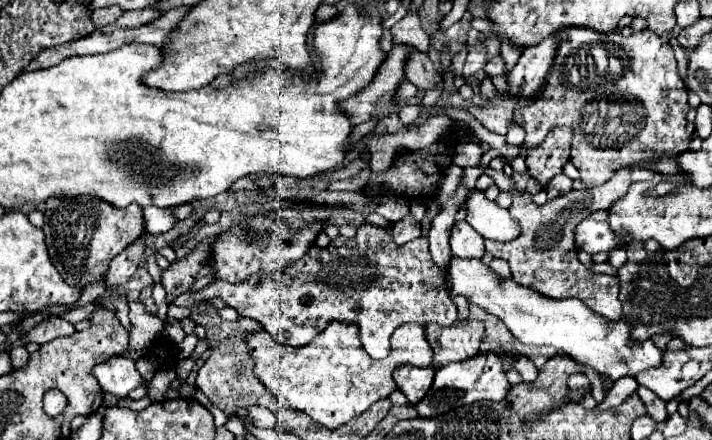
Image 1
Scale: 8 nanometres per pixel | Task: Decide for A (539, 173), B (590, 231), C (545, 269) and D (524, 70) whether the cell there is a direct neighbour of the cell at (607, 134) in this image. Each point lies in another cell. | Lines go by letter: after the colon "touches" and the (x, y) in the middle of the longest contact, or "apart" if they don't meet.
A: touches (552, 129)
B: apart
C: touches (619, 168)
D: touches (548, 71)

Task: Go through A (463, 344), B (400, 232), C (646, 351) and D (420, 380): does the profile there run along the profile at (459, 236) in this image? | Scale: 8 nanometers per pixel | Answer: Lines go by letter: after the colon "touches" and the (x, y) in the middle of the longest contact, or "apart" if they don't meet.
A: apart
B: apart
C: touches (466, 258)
D: apart

